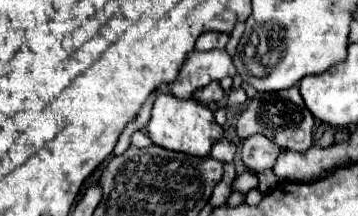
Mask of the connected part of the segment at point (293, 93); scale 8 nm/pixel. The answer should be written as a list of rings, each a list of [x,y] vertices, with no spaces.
[[[290,87],[288,91],[280,91],[276,95],[258,93],[252,101],[248,101],[248,107],[242,111],[238,119],[238,135],[242,139],[254,133],[262,133],[268,139],[272,139],[282,151],[308,151],[314,143],[312,129],[314,129],[314,117],[304,105],[298,87]]]

